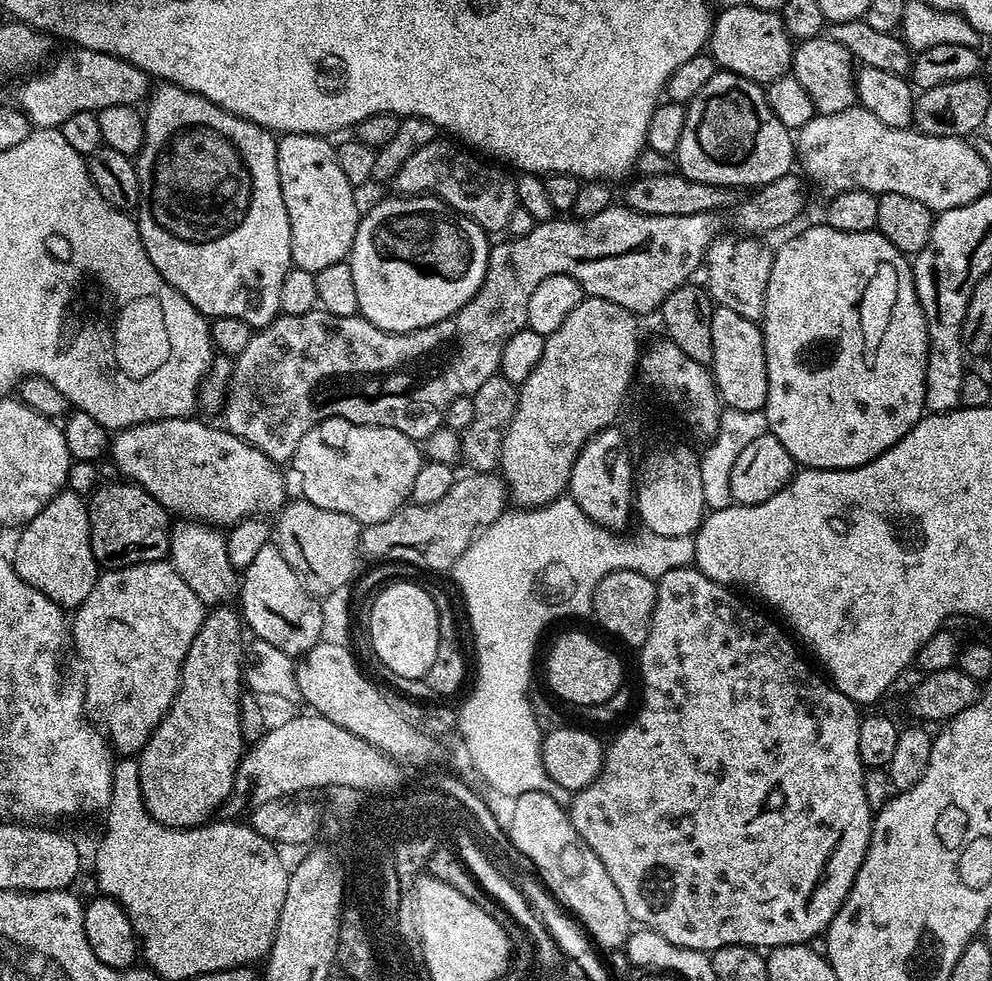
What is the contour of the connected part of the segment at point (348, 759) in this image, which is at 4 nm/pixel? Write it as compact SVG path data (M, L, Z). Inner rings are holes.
M296 714L292 721L284 726L269 728L264 737L255 741L240 757L240 765L236 768L234 786L240 796L273 796L275 800L295 797L297 794L308 794L311 788L330 788L336 790L340 786L363 786L391 788L396 784L396 770L380 753L374 752L368 745L352 738L342 726L330 722L330 718L315 714Z

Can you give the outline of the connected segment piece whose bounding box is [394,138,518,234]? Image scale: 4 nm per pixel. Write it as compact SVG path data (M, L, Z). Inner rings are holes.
M437 138L418 154L413 154L394 178L395 191L400 194L431 194L449 208L470 218L489 234L503 233L516 209L516 182L503 172L503 167L473 154L467 147L448 138ZM480 159L480 160L479 160ZM488 163L488 164L487 164ZM493 164L493 165L492 165Z

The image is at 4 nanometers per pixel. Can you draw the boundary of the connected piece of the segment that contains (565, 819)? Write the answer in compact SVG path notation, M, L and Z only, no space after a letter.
M522 794L511 801L512 817L506 820L506 831L511 845L536 867L539 877L552 894L582 925L583 931L597 945L604 948L623 949L630 933L630 917L618 886L606 874L606 866L582 842L578 830L574 830L565 805L554 802L550 794Z

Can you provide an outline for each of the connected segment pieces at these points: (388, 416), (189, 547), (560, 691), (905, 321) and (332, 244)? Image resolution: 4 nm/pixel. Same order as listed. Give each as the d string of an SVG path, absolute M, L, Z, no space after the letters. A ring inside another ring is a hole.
M613 206L602 210L602 214L583 217L582 222L576 218L553 218L537 222L534 230L530 230L530 234L504 238L501 244L493 243L489 247L488 269L484 275L484 285L477 290L474 298L470 298L470 302L466 302L466 306L462 306L453 316L446 318L442 322L431 324L425 328L419 328L413 332L387 332L378 326L374 326L369 320L364 319L359 314L354 316L335 316L323 310L307 312L301 316L285 316L281 314L265 328L253 331L250 343L246 345L246 350L242 350L242 354L238 354L234 358L232 378L228 381L228 395L224 398L222 409L222 417L224 416L224 420L222 420L223 427L233 432L236 436L242 436L247 444L253 444L258 450L262 450L262 454L266 454L266 458L277 462L291 461L292 455L298 450L298 442L302 442L302 437L306 434L306 430L310 430L322 423L323 420L329 420L330 418L346 418L355 424L386 426L387 428L393 428L402 434L406 434L414 441L423 442L428 439L430 434L434 434L434 430L442 427L446 410L450 406L450 402L454 402L454 398L458 398L459 396L475 396L478 386L482 386L482 382L486 382L486 378L499 373L502 350L509 338L514 334L518 334L518 330L526 327L528 323L528 319L526 318L526 302L530 302L530 294L534 294L534 289L538 287L538 282L542 282L542 278L550 278L550 274L566 274L567 276L583 278L585 281L587 281L586 279L592 280L591 295L598 298L606 298L633 314L641 314L640 312L655 313L659 309L661 302L670 293L678 290L683 284L689 283L695 277L692 275L695 274L696 267L698 269L701 267L708 247L712 245L713 240L717 239L718 233L721 231L721 229L719 230L720 220L718 217L719 215L716 212L703 212L702 214L690 214L689 216L647 216L641 212L634 212L631 208Z
M191 518L173 523L170 528L168 556L176 572L198 594L205 606L228 606L238 596L238 569L230 566L230 558L226 554L225 533L219 527L205 524Z
M584 632L562 633L548 652L548 684L557 701L581 704L581 709L587 710L591 704L606 702L606 698L610 698L610 694L617 692L624 683L624 668L619 658L606 645L599 644Z
M819 222L813 228L792 236L780 249L775 249L773 269L770 270L766 288L765 310L762 319L764 349L766 350L766 378L768 397L763 406L768 432L786 446L797 465L805 468L857 468L869 464L881 456L887 448L893 448L925 415L926 362L928 361L928 331L922 306L918 302L916 283L912 277L909 257L897 250L881 232L846 234L834 230L827 222Z
M284 134L276 141L276 153L282 202L286 202L290 218L293 265L316 273L326 266L345 263L352 254L362 208L356 205L357 193L338 166L333 141L314 134Z

